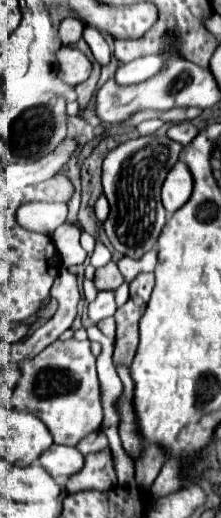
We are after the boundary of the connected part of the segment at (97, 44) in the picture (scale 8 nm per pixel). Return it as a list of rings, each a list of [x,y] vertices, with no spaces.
[[[85,28],[83,38],[85,38],[87,44],[91,46],[91,50],[93,50],[93,54],[95,54],[95,60],[97,60],[101,66],[107,66],[107,64],[109,64],[109,46],[107,46],[105,38],[103,38],[101,34],[95,34],[93,28]]]

